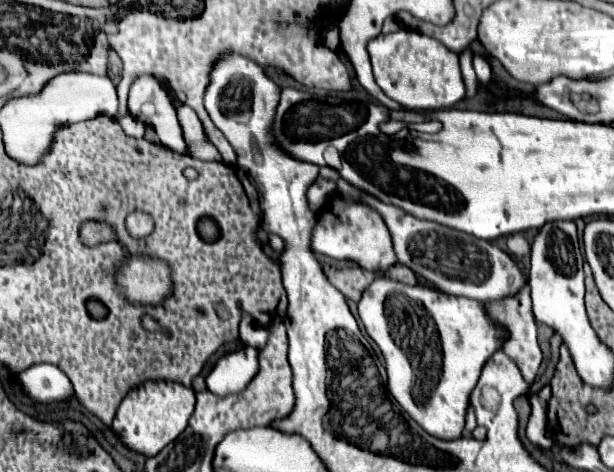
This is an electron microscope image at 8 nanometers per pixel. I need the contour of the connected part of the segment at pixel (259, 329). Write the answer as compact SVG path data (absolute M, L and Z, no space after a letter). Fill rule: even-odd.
M246 312L242 314L242 320L240 320L240 340L244 344L254 346L254 348L260 350L260 348L266 346L268 336L270 336L270 328L256 324Z

